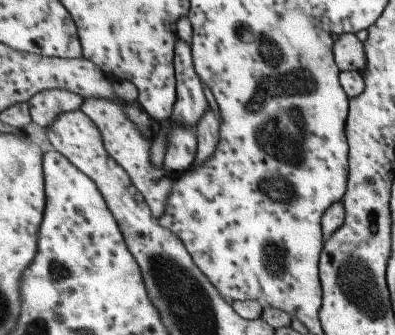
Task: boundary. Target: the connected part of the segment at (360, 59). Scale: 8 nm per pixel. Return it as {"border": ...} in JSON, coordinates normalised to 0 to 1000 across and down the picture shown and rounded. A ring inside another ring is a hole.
{"border":[[[899,99],[861,104],[846,140],[846,164],[861,212],[929,212],[929,152],[922,125]]]}

